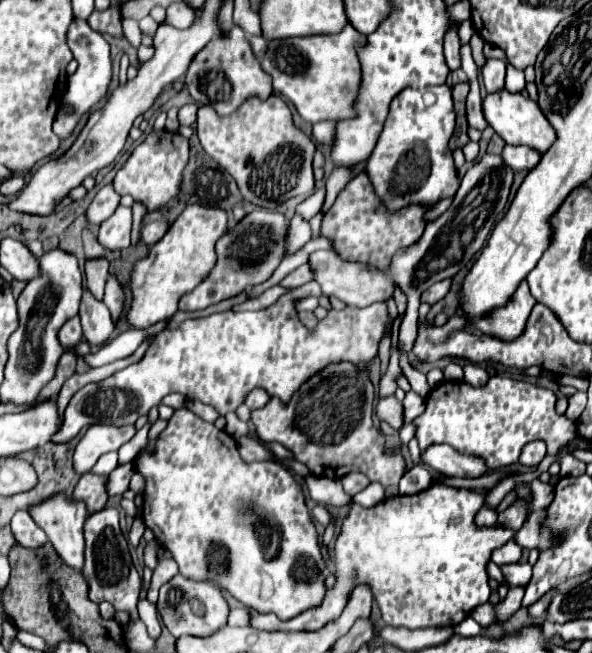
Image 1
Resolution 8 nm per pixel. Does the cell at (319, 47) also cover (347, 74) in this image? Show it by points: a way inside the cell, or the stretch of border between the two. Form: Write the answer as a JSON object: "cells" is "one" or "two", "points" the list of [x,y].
{"cells":"one","points":[[328,64]]}

